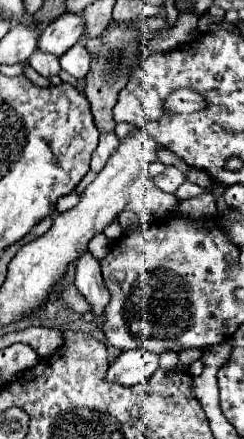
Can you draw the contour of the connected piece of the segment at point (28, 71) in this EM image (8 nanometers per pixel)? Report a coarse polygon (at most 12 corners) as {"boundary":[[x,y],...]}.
{"boundary":[[28,62],[25,76],[39,87],[48,87],[49,79],[39,75]]}

